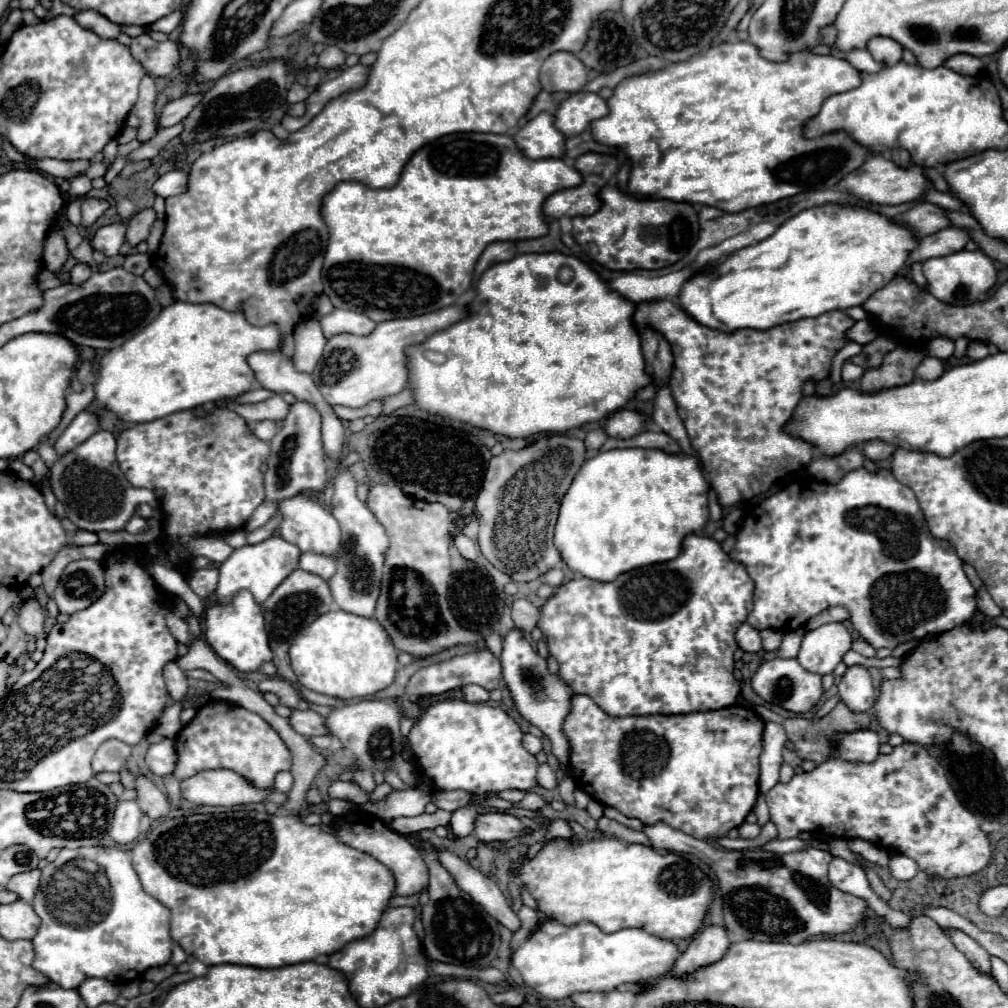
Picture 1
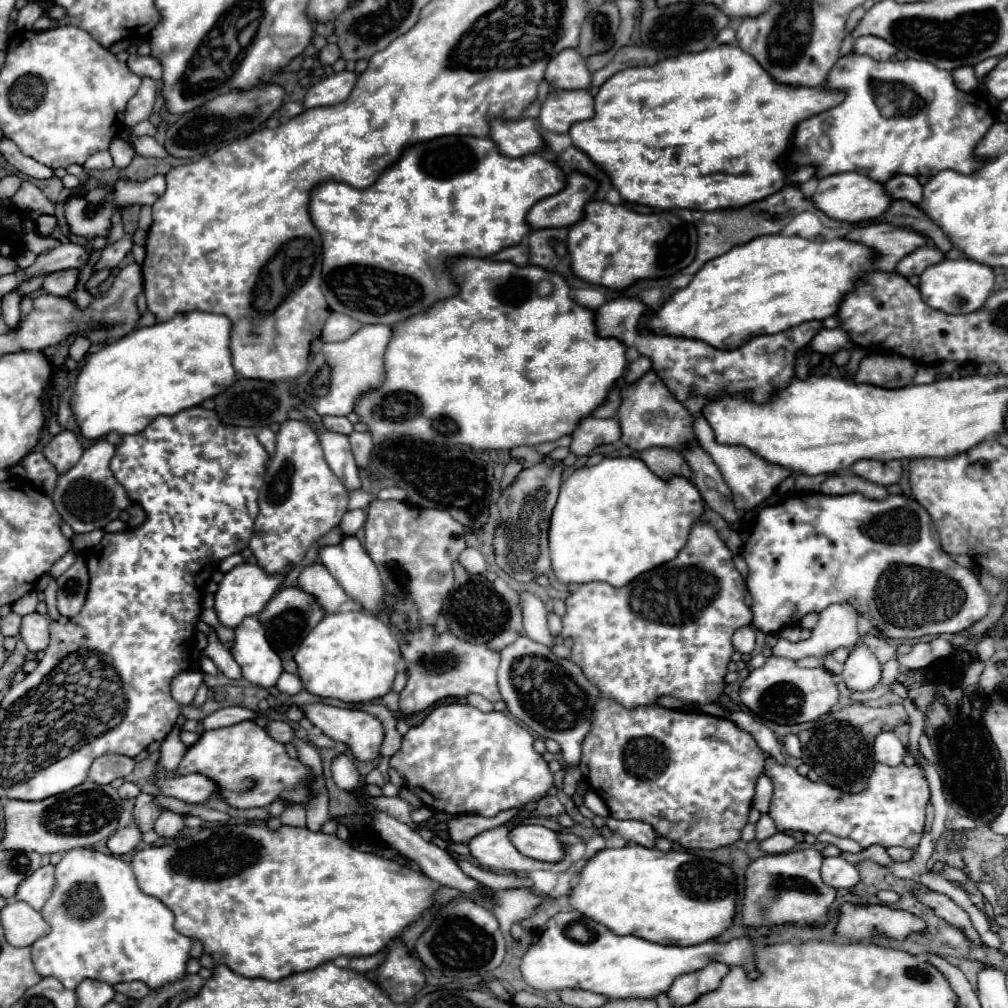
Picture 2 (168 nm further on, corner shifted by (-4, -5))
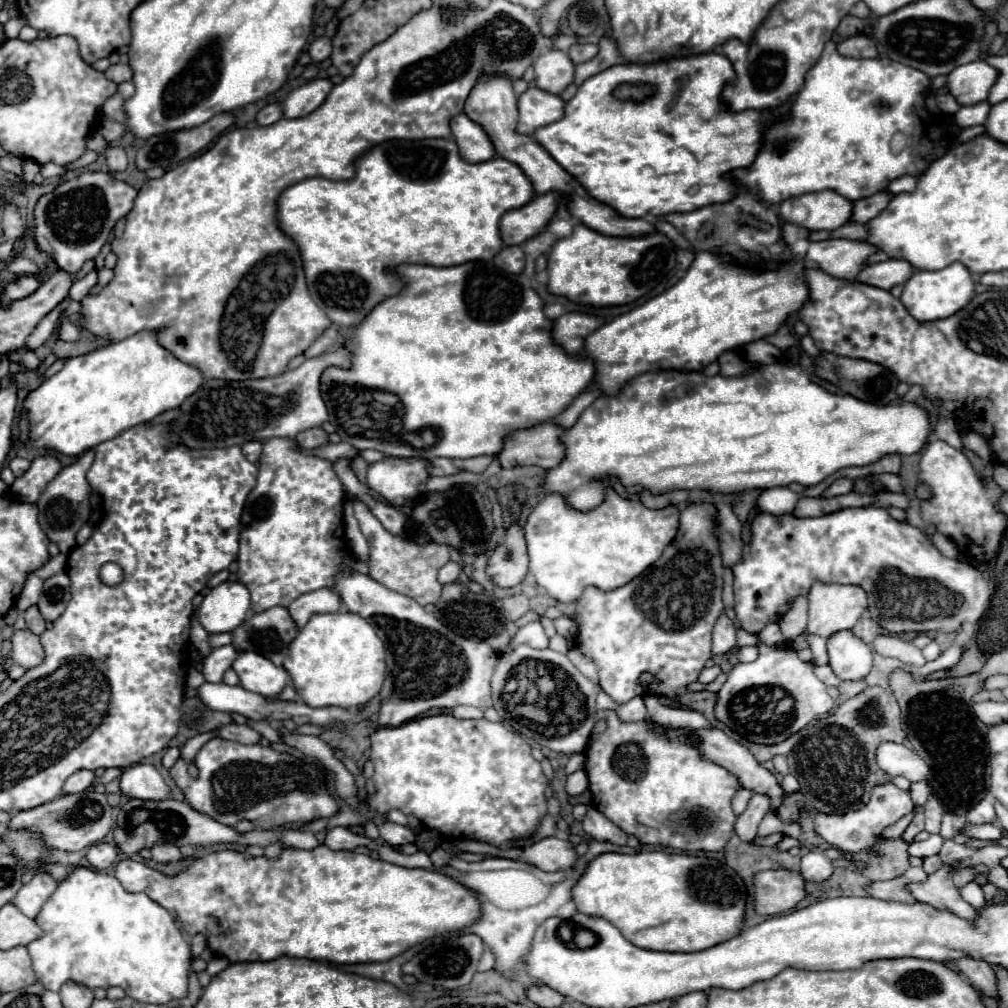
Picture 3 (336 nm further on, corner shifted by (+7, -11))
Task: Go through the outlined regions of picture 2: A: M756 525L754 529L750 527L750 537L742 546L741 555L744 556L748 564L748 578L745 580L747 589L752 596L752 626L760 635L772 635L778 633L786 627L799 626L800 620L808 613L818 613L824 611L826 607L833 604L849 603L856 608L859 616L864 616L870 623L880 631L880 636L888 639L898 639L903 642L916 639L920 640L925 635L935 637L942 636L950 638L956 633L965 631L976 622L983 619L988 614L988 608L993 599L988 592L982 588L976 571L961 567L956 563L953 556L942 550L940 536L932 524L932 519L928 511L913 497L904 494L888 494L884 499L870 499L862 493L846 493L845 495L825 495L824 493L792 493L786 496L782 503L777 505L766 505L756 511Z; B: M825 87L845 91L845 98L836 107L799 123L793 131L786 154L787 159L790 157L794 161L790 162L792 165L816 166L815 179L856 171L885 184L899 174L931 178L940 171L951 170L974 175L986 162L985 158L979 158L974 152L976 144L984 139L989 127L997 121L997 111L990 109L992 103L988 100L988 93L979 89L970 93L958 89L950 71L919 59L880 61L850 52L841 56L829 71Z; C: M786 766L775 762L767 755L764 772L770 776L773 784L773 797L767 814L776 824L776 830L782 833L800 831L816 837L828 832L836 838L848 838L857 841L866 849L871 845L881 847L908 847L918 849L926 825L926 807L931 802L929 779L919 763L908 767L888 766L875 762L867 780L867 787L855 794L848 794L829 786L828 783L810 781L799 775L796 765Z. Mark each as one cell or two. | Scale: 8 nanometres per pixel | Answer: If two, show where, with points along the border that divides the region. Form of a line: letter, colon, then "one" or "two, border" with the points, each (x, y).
A: one
B: one
C: one

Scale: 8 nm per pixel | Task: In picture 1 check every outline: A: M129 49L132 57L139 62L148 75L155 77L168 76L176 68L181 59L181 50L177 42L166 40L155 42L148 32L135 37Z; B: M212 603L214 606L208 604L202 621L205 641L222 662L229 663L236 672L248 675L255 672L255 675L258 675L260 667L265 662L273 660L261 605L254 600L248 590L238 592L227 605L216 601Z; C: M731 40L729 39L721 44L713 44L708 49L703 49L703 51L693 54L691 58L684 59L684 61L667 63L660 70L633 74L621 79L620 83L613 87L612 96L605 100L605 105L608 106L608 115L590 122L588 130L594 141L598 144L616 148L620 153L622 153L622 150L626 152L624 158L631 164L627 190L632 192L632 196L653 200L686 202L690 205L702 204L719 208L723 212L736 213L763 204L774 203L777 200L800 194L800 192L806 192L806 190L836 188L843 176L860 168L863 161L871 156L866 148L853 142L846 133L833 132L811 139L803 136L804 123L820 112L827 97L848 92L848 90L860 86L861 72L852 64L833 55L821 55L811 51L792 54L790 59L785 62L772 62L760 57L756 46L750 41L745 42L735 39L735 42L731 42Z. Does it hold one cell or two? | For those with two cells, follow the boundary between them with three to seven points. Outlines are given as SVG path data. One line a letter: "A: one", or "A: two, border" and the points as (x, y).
A: one
B: one
C: one

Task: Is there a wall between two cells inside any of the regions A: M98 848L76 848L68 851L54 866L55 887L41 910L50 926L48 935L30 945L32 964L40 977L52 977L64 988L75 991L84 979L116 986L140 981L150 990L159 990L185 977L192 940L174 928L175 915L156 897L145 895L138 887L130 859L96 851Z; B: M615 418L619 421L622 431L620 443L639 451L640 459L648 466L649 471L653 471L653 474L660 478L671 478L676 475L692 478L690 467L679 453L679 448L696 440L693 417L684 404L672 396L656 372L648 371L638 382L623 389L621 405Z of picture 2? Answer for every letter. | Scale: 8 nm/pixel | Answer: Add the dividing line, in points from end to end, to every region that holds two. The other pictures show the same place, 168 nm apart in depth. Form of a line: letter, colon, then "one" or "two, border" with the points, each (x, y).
A: one
B: two, border (678, 450), (668, 446), (656, 445), (639, 451)

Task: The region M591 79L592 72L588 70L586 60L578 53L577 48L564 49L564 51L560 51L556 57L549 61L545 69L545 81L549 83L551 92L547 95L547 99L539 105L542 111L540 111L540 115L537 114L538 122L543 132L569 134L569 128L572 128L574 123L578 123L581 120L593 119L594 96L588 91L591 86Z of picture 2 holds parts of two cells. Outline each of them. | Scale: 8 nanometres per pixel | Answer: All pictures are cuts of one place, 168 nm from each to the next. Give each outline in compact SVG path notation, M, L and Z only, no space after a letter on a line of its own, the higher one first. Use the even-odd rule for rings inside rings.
M577 48L564 49L549 61L545 81L555 90L588 90L592 72Z
M551 89L547 99L539 105L540 115L537 114L540 128L543 132L569 134L569 128L581 120L593 119L594 96L588 90L555 90Z

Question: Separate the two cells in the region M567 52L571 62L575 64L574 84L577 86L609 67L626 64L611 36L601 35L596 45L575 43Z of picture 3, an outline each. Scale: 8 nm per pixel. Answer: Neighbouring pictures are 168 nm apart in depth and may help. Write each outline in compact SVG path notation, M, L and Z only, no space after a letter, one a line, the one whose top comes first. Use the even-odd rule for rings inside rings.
M602 36L599 42L596 44L598 53L592 59L584 61L583 63L575 64L574 84L579 86L589 77L614 67L615 65L626 64L623 57L617 50L617 44L611 36Z
M577 44L571 45L567 50L571 62L573 64L583 63L584 61L588 61L588 59L592 59L597 55L598 48L595 44Z

